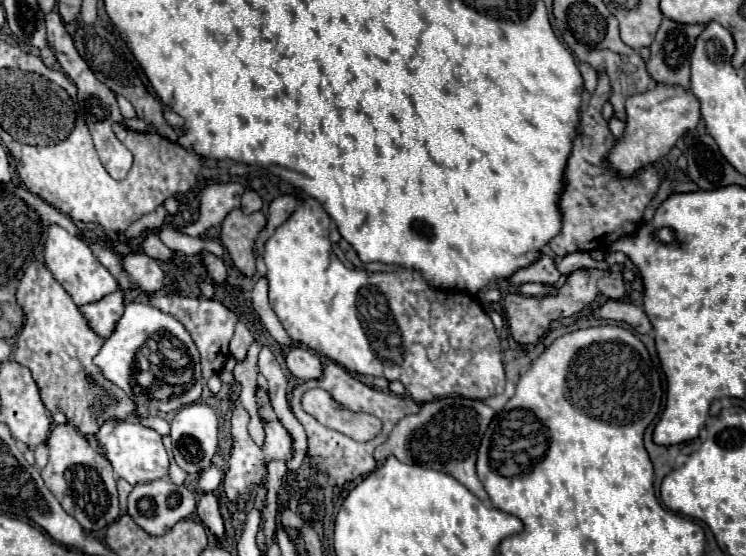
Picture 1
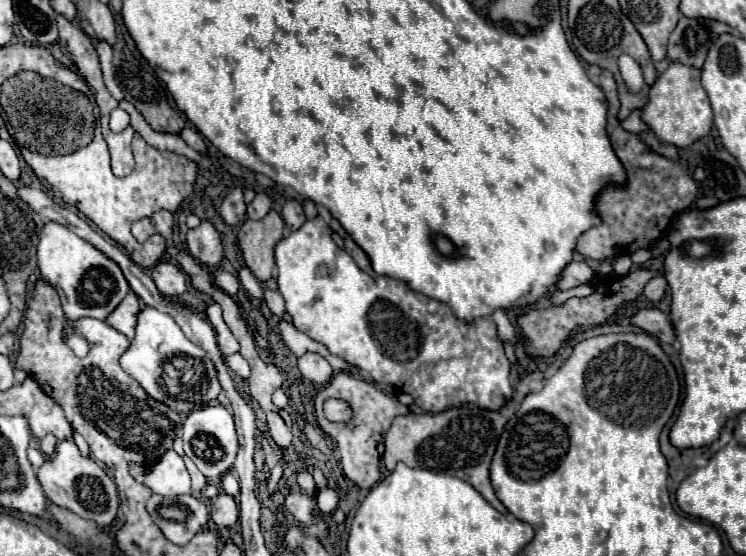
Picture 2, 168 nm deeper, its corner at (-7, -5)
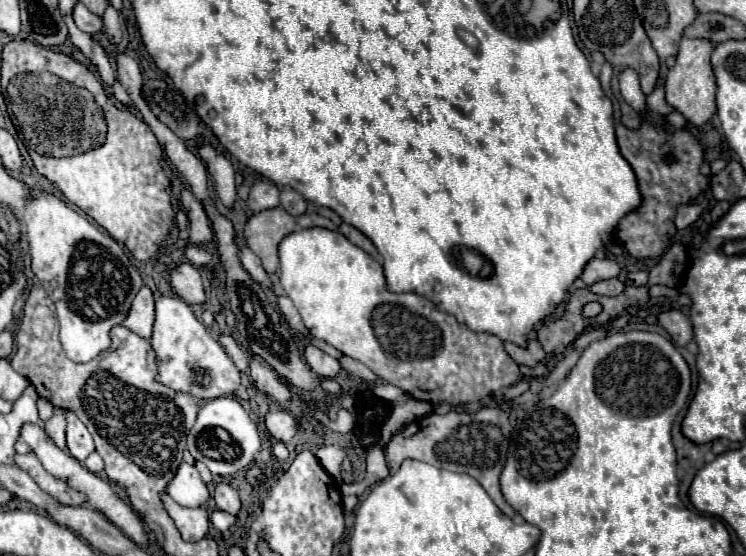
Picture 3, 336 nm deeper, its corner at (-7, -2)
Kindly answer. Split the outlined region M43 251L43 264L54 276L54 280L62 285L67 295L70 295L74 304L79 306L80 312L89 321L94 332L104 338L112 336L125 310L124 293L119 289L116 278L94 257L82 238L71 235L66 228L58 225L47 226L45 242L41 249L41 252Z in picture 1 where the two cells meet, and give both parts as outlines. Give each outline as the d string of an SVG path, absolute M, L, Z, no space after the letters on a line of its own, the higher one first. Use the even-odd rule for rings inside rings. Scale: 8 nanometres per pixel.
M58 225L47 226L45 242L42 244L41 252L44 251L44 258L41 260L47 270L50 271L54 280L60 283L70 295L77 306L84 306L100 301L100 299L118 291L119 283L108 269L94 257L88 244L79 236L74 236L66 231L66 228Z
M118 288L118 291L106 295L100 301L79 306L79 308L94 332L101 337L109 338L124 313L124 293Z

